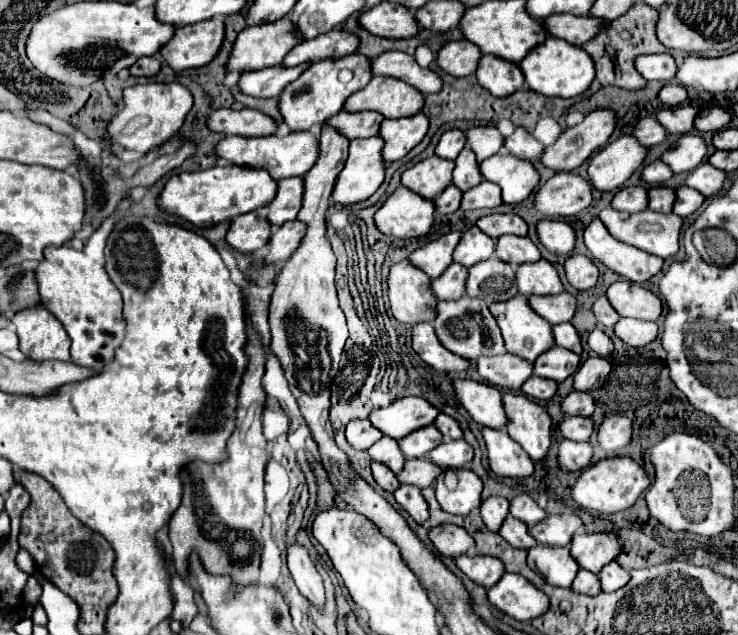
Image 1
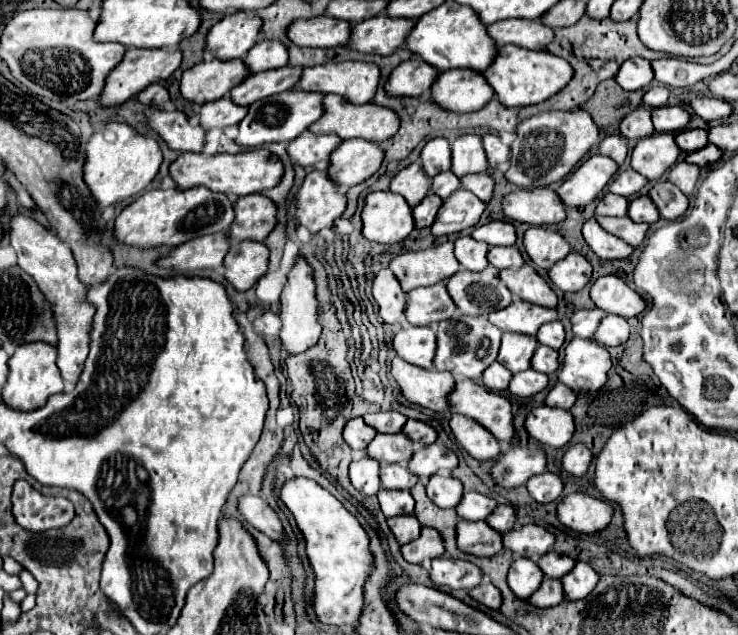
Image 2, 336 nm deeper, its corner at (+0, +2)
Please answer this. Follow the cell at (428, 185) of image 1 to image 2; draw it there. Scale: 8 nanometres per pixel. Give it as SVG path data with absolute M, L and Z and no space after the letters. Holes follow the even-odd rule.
M411 163L405 169L397 171L389 183L389 189L401 197L405 197L409 207L415 207L429 193L429 179L419 163Z

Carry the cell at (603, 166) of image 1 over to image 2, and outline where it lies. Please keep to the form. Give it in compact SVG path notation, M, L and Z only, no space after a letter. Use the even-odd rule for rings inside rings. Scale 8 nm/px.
M593 155L561 183L557 195L567 207L587 205L603 191L603 187L609 183L617 169L619 165L609 157Z

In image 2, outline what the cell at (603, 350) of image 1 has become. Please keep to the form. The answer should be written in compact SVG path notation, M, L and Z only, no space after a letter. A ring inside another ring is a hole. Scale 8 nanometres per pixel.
M575 337L565 347L559 383L573 389L577 395L599 391L607 383L609 369L611 357L603 345L593 339Z

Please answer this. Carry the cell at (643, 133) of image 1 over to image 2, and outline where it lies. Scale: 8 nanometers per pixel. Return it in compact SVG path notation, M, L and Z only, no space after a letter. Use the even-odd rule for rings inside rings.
M607 135L597 149L601 155L611 157L617 165L621 165L627 157L627 139L623 139L623 135Z

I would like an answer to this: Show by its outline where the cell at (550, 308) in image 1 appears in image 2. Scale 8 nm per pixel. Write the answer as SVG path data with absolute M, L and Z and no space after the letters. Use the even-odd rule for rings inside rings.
M513 301L509 307L495 311L489 315L489 321L507 333L519 333L535 337L537 329L543 323L555 321L557 311L555 309L543 309L539 305L531 305L527 301Z

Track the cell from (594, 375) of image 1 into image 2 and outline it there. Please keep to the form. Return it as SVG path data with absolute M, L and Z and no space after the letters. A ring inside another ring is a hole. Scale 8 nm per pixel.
M557 383L557 385L549 391L549 395L545 397L545 403L547 403L549 407L571 409L571 407L573 407L573 403L575 403L575 399L577 399L577 395L575 395L569 387L565 389L565 385L563 385L563 383Z

